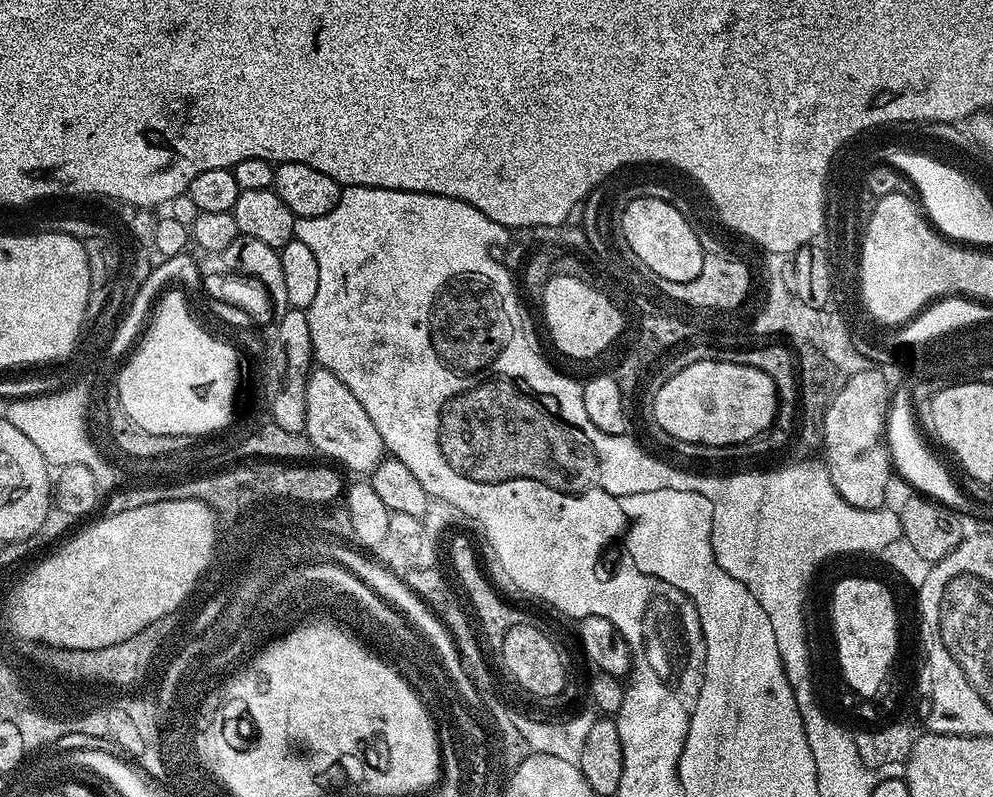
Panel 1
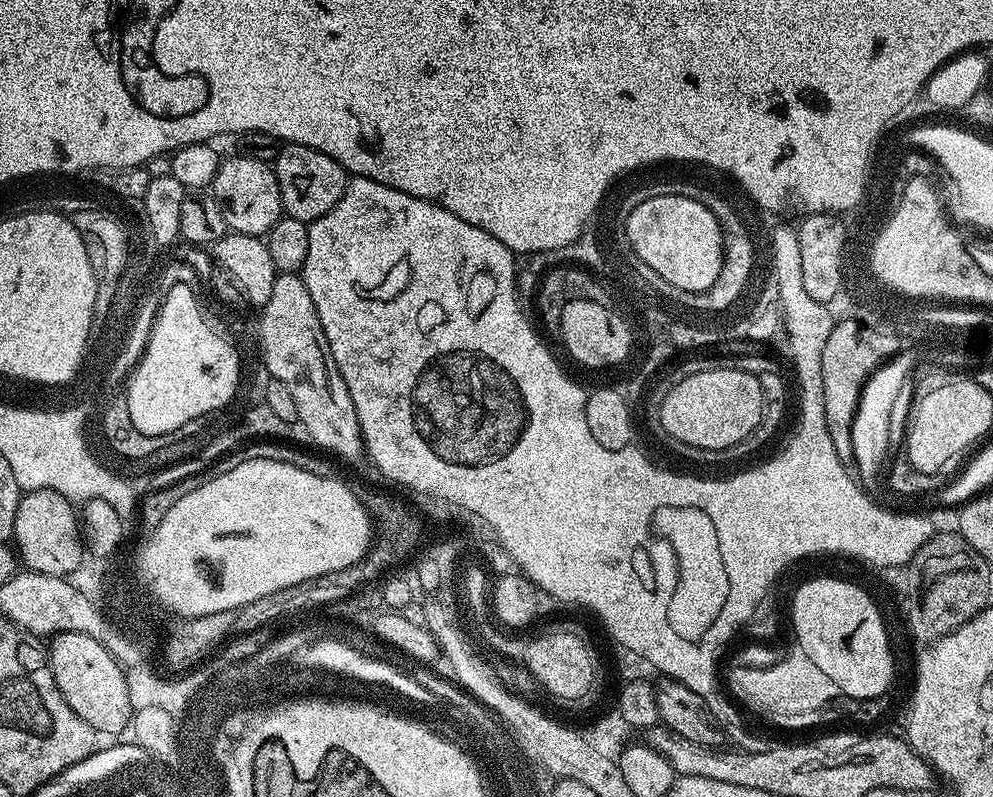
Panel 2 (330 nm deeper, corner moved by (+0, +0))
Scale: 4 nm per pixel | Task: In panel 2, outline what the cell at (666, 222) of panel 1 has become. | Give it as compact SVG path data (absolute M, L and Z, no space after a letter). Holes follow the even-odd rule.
M684 196L650 198L637 206L622 225L638 258L682 290L706 291L718 278L725 233L701 202Z

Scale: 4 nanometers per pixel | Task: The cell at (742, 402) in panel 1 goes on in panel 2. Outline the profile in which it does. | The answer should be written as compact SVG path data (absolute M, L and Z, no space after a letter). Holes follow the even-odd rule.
M707 368L701 373L693 374L674 386L661 403L660 422L664 432L674 434L678 442L690 442L690 446L706 450L723 450L741 443L751 434L751 425L756 424L759 387L760 383L753 373L737 368Z

